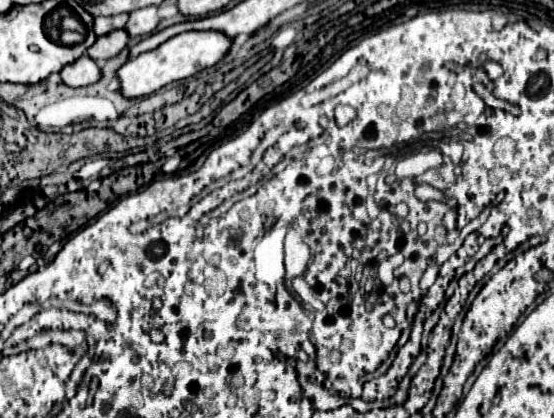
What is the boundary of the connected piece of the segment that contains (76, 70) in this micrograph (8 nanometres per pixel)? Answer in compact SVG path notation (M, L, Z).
M83 54L75 62L63 66L59 76L67 86L89 86L101 78L101 70L93 60L89 60L89 56Z

